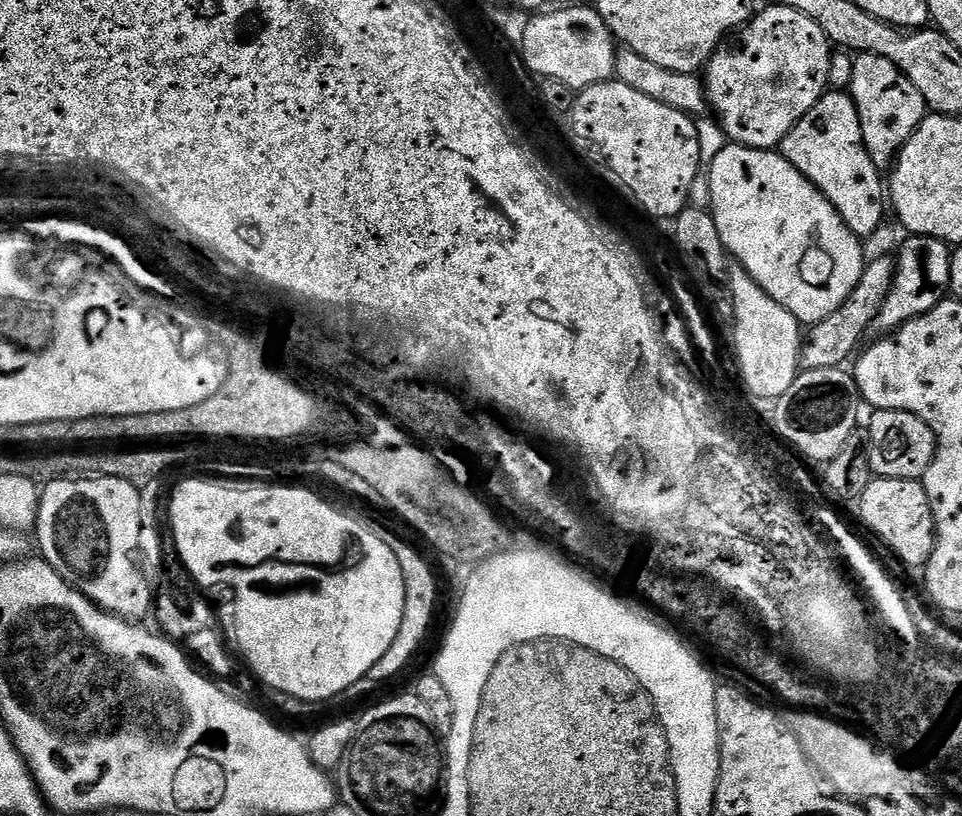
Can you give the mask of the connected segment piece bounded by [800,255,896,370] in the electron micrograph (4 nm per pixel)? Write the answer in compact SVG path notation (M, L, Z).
M891 255L889 257L876 256L873 260L871 257L865 263L862 278L858 278L858 286L850 294L850 298L846 298L846 302L842 302L842 306L838 306L838 310L834 310L834 314L830 314L830 318L813 324L807 329L800 350L801 369L838 368L847 365L848 359L848 363L853 359L854 353L861 347L860 339L867 334L868 328L870 332L876 323L878 310L882 306L886 294L890 294L890 286L894 282L895 273L896 262Z

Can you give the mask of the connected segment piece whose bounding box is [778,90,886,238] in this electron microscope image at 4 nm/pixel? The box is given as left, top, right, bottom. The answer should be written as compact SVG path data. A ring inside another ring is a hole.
M829 90L825 92L824 97L814 106L814 110L810 110L810 114L806 114L806 118L802 118L798 126L790 130L790 134L786 134L778 151L832 203L834 210L838 210L838 214L850 226L854 235L867 238L879 230L880 223L884 220L884 208L886 212L886 184L885 181L884 184L880 181L881 169L874 166L866 150L856 103L852 101L847 91Z

